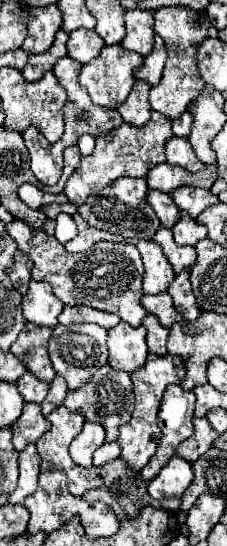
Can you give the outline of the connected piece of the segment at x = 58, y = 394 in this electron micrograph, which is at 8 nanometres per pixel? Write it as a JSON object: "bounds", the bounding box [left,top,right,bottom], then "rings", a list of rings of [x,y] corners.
{"bounds":[42,375,68,415],"rings":[[[56,375],[56,377],[54,377],[54,381],[50,383],[50,391],[48,391],[46,399],[42,401],[42,413],[44,413],[44,415],[48,415],[52,409],[60,407],[60,405],[64,403],[66,393],[68,393],[66,379],[64,379],[64,377],[60,377],[60,375]]]}

